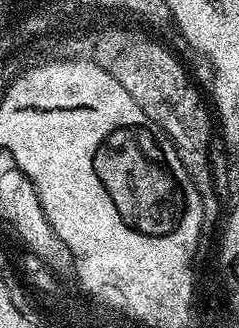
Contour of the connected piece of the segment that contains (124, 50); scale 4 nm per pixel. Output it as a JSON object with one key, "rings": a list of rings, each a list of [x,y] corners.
{"rings":[[[112,31],[108,35],[108,47],[112,50],[112,55],[96,55],[94,62],[102,69],[106,69],[106,73],[110,73],[110,77],[114,77],[114,81],[118,81],[118,85],[122,85],[122,89],[126,89],[126,93],[130,93],[134,101],[138,101],[149,123],[157,123],[176,144],[178,157],[182,165],[186,165],[186,173],[190,173],[190,181],[194,181],[194,189],[198,189],[198,197],[202,197],[205,220],[212,221],[218,218],[220,203],[216,200],[216,187],[212,184],[212,167],[208,164],[208,146],[212,143],[212,123],[214,127],[209,104],[207,102],[204,104],[200,100],[200,91],[192,84],[191,77],[184,72],[183,65],[162,44],[155,43],[154,40],[147,39],[136,31]]]}

